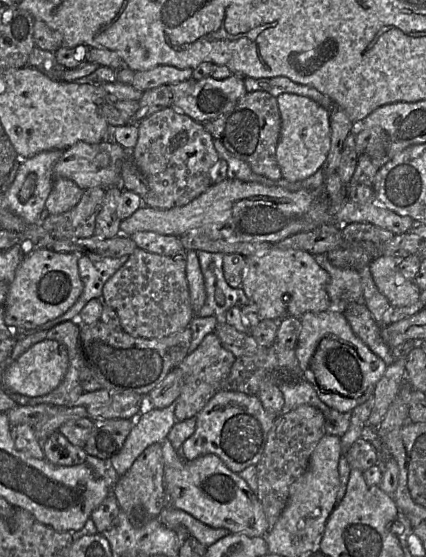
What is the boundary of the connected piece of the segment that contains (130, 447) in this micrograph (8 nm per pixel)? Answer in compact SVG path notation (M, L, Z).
M144 395L140 411L131 419L132 430L121 450L110 458L119 476L125 474L139 455L150 445L162 443L177 422L175 417L176 400L169 406L154 408L147 395Z

